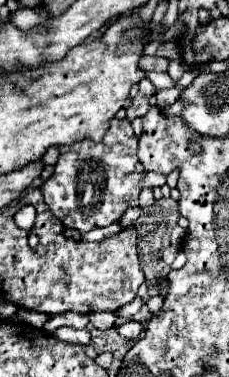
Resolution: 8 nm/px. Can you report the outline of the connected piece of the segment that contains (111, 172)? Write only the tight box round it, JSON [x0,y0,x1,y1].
[43,119,143,233]

